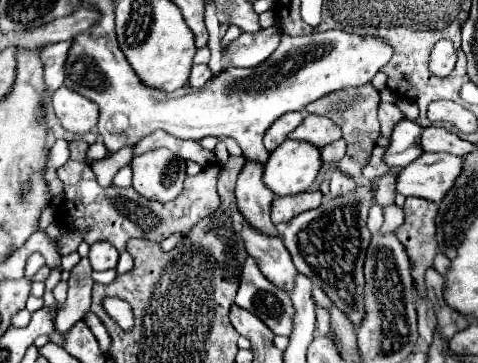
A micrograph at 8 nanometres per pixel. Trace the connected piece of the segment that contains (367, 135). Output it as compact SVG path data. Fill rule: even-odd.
M363 85L357 89L341 89L341 93L331 93L329 97L323 97L321 101L313 101L313 105L307 105L307 113L325 115L335 125L341 127L343 139L347 141L347 153L339 161L339 169L353 179L361 177L361 169L369 159L369 153L379 137L379 121L377 121L377 107L379 107L379 93L373 89L373 85Z

